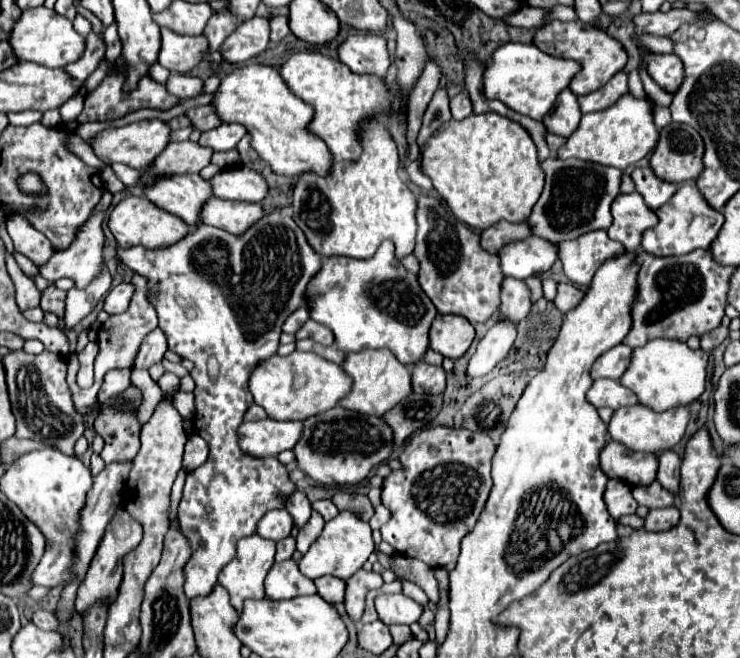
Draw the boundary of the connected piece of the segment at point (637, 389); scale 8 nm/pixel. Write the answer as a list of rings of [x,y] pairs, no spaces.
[[[657,338],[633,352],[627,374],[621,376],[623,386],[633,390],[639,402],[653,412],[665,412],[677,406],[689,406],[705,392],[707,382],[707,358],[705,350],[691,350],[681,340]]]

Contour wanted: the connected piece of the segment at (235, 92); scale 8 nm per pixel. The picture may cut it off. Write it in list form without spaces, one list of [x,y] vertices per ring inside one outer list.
[[[247,64],[243,68],[233,70],[221,84],[217,86],[211,106],[221,122],[237,122],[243,124],[251,136],[251,148],[265,160],[277,174],[283,176],[299,176],[305,170],[313,170],[317,174],[327,174],[333,156],[325,150],[321,138],[313,138],[313,134],[305,134],[305,126],[309,118],[313,118],[313,110],[305,106],[299,98],[289,94],[285,82],[275,68],[263,64]]]

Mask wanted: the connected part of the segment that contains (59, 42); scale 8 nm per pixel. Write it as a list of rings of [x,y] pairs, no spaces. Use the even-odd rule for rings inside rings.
[[[37,6],[37,8],[21,10],[21,16],[15,20],[15,26],[11,30],[9,44],[17,60],[35,62],[47,68],[63,68],[81,56],[85,40],[81,40],[81,36],[75,32],[71,20],[59,16],[55,10]]]

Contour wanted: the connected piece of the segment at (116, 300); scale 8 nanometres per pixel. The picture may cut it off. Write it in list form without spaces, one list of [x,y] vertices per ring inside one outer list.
[[[119,284],[111,288],[103,300],[103,310],[107,314],[117,314],[125,312],[129,306],[129,298],[133,296],[133,286],[131,284]]]

